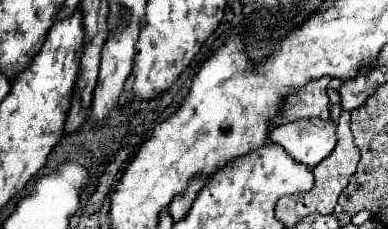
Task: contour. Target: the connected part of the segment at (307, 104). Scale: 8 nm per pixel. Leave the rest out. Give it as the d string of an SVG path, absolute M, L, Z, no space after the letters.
M319 78L315 82L307 82L303 90L295 90L287 102L283 102L283 110L279 112L279 118L271 122L271 128L295 122L295 120L307 120L313 116L329 118L329 98L327 98L327 84L331 78Z

